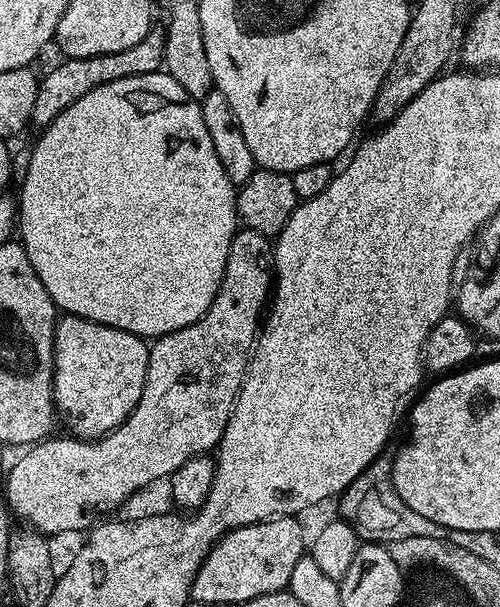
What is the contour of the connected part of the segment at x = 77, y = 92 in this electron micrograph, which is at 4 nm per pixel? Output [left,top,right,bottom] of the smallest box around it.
[32,30,165,125]

